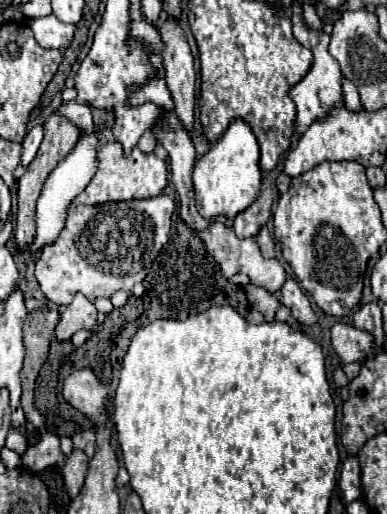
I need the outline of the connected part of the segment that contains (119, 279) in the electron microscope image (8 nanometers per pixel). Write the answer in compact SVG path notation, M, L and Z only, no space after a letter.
M166 194L98 206L72 204L58 240L44 248L36 262L36 280L44 296L52 304L64 306L70 304L78 292L88 300L96 300L98 296L110 298L118 290L130 292L136 282L144 280L148 268L168 242L172 212L174 200Z

